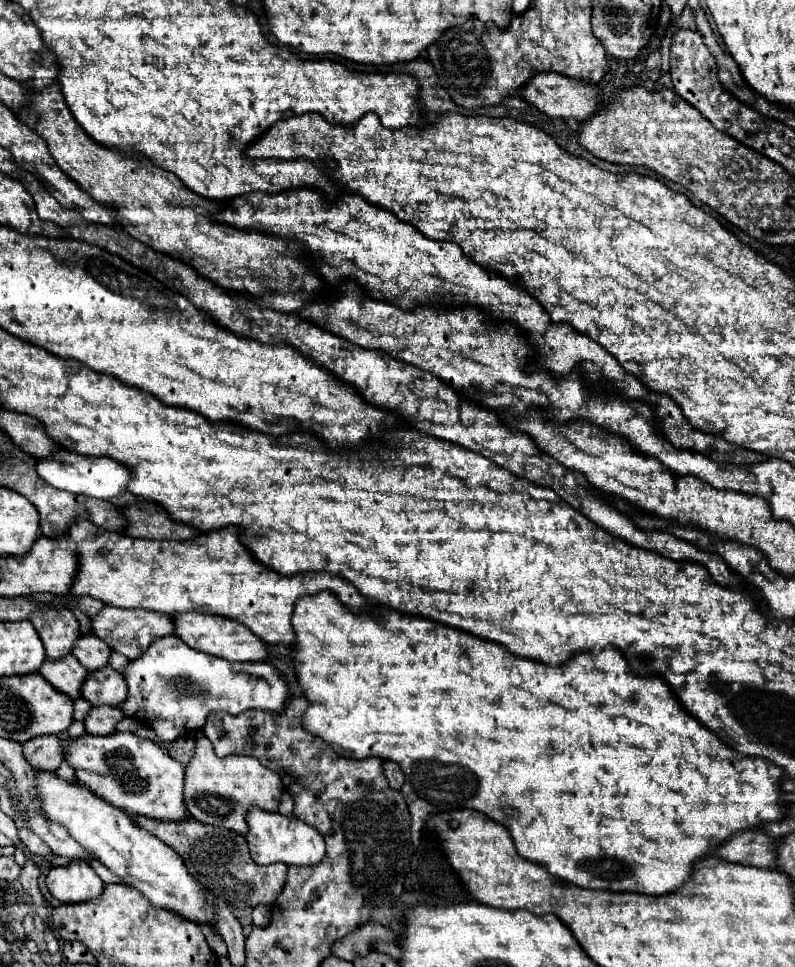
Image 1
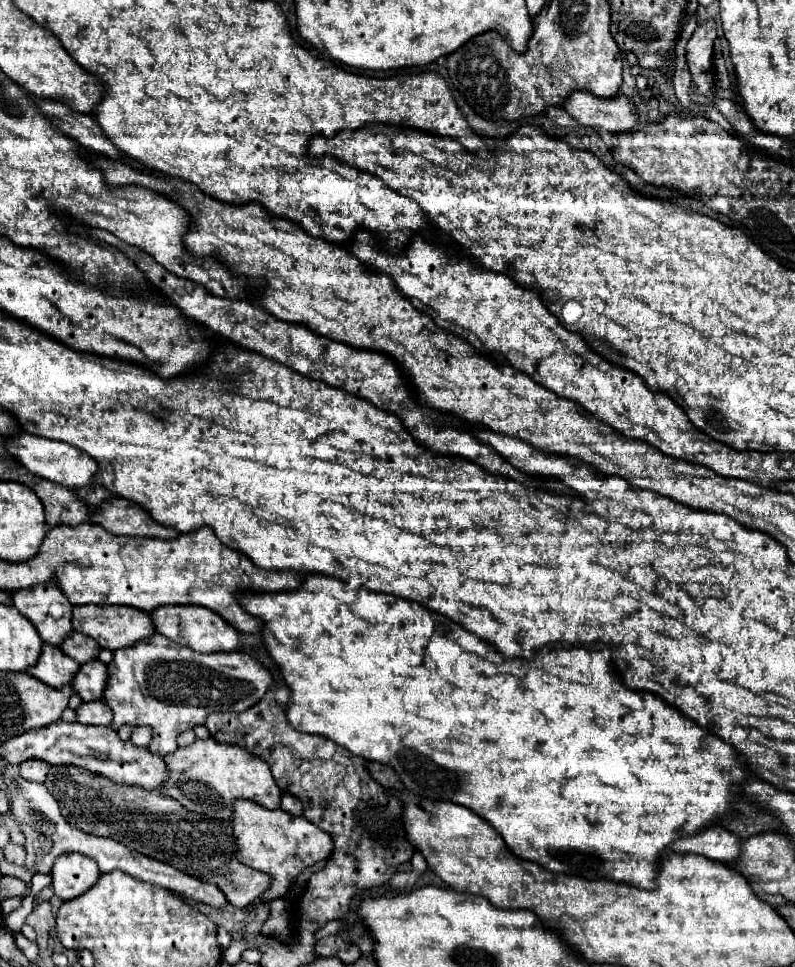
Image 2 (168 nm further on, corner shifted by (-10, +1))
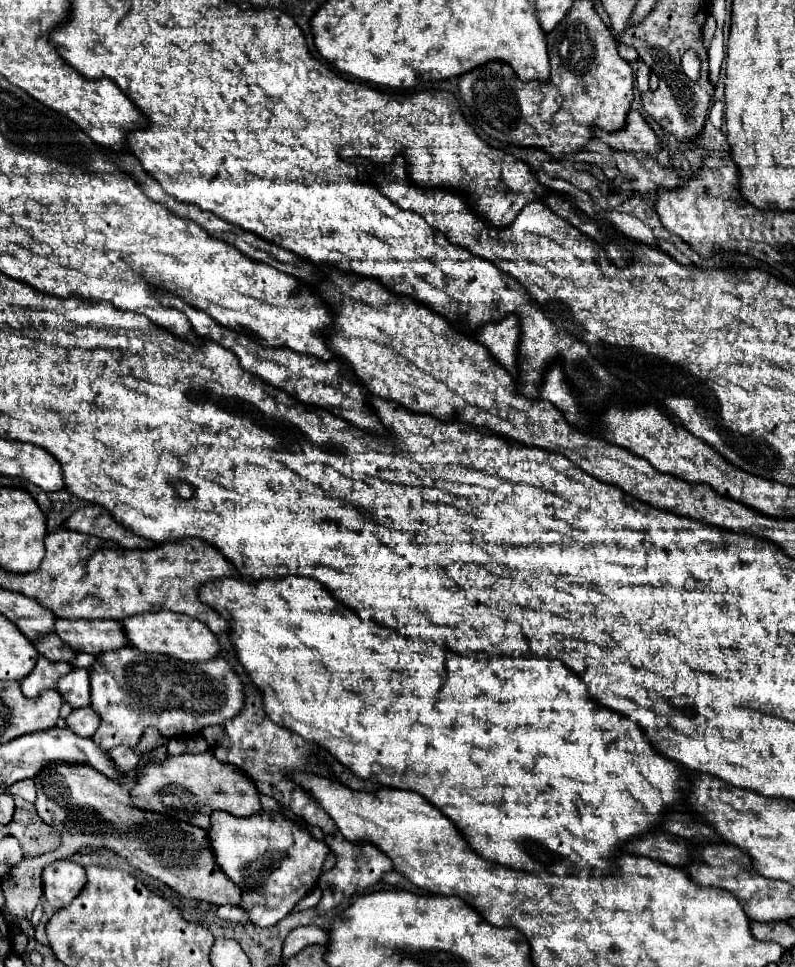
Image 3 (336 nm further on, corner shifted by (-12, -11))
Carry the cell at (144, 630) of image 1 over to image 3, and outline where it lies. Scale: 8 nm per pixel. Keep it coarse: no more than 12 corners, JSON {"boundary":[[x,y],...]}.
{"boundary":[[57,620],[73,650],[93,656],[129,646],[117,620]]}

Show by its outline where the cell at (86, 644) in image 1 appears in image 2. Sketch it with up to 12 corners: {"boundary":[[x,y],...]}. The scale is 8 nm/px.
{"boundary":[[75,630],[59,648],[79,664],[95,660],[99,644]]}

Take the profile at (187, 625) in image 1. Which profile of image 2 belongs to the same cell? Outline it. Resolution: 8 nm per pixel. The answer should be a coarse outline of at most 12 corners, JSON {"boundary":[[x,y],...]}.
{"boundary":[[203,606],[151,610],[155,630],[195,652],[235,652],[239,632]]}

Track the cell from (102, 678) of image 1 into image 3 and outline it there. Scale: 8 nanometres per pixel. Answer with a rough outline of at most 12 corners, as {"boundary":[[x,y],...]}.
{"boundary":[[73,668],[57,690],[73,708],[91,704],[89,670]]}

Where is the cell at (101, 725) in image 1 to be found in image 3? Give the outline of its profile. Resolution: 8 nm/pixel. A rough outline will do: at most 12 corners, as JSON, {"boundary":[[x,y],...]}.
{"boundary":[[91,706],[69,714],[67,726],[87,738],[97,732],[101,718]]}

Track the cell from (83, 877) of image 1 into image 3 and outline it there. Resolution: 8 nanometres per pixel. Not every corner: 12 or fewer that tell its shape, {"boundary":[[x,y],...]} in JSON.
{"boundary":[[57,860],[43,870],[43,894],[65,908],[85,888],[81,864]]}

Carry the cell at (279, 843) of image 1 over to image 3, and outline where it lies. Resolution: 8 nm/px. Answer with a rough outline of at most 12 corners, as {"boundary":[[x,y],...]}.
{"boundary":[[213,814],[217,864],[273,926],[329,848],[281,814]]}

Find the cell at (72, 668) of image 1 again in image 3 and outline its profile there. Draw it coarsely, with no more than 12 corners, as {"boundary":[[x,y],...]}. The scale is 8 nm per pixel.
{"boundary":[[39,658],[33,672],[21,680],[27,698],[57,688],[73,666]]}

